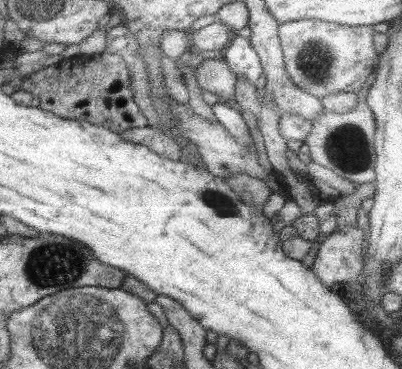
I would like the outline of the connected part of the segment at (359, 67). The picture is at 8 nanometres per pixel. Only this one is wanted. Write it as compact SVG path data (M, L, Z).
M306 18L282 24L280 35L293 80L297 86L322 99L340 92L361 92L373 80L380 63L381 52L375 45L373 26L349 26Z

